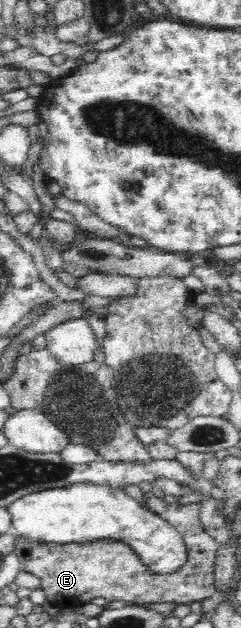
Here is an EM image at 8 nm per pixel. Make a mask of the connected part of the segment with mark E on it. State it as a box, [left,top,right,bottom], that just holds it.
[16,492,219,608]

